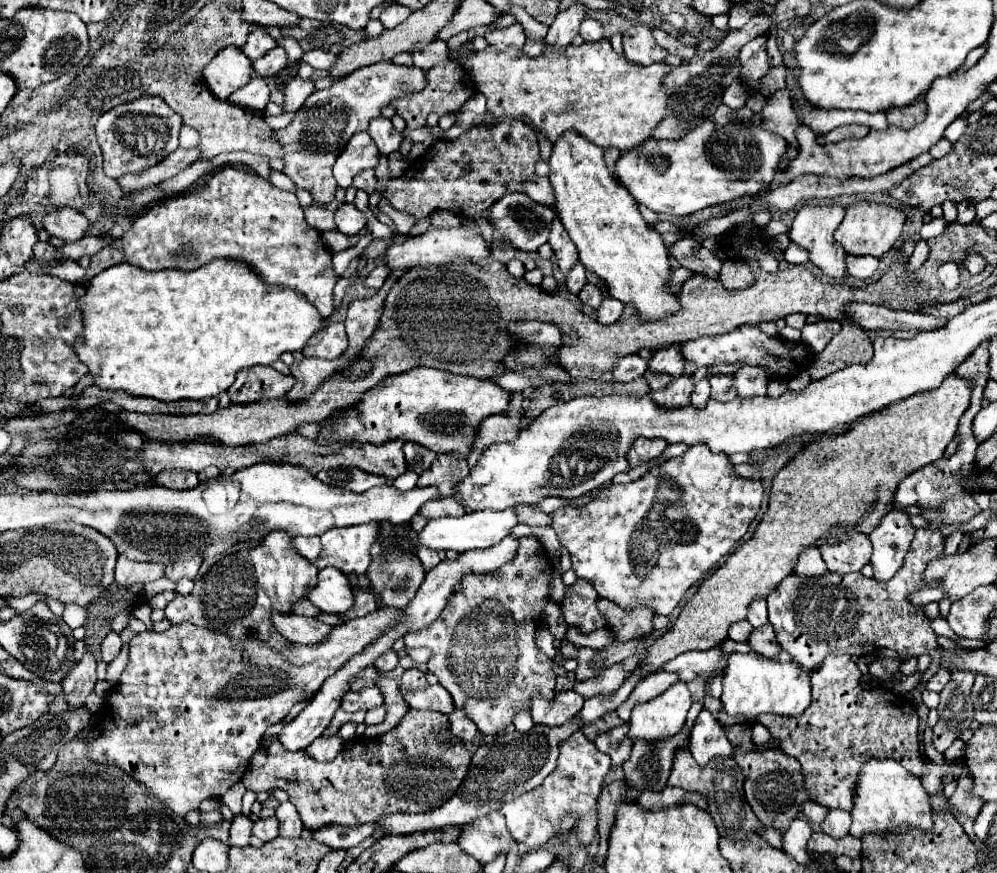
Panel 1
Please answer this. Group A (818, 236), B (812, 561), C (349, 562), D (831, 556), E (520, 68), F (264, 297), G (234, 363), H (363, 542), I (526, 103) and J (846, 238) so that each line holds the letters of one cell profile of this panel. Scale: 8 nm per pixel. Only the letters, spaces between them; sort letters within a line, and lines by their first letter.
A
B
C H
D
E I
F G
J

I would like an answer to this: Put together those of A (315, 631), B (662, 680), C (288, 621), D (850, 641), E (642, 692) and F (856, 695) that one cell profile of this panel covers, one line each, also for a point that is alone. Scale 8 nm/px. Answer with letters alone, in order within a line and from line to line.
A C
B E
D
F

